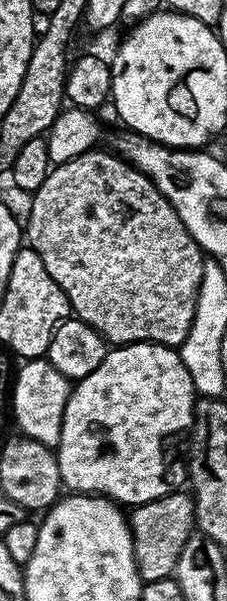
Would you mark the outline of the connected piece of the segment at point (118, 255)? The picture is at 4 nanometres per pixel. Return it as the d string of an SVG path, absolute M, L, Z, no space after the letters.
M93 148L69 162L53 165L46 180L42 180L40 187L31 195L32 207L28 210L28 222L26 218L27 245L34 252L38 252L38 256L42 256L42 264L46 264L46 272L50 272L58 288L66 292L66 300L72 306L72 314L81 322L90 324L90 328L98 331L105 342L116 346L126 346L130 342L157 342L160 346L179 348L186 340L186 332L190 332L190 324L194 320L194 308L198 300L198 288L202 284L202 268L206 254L187 231L186 224L179 219L178 212L167 202L166 196L142 171L111 149L109 151L100 149Z

